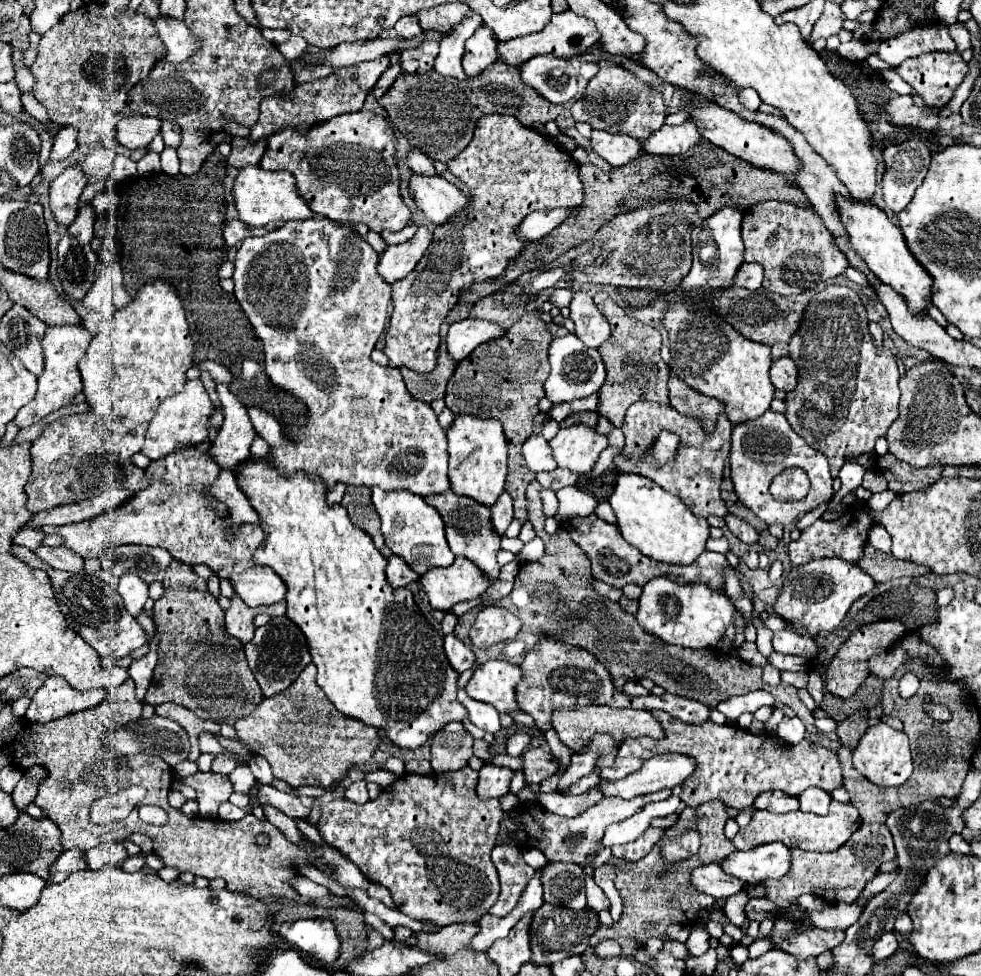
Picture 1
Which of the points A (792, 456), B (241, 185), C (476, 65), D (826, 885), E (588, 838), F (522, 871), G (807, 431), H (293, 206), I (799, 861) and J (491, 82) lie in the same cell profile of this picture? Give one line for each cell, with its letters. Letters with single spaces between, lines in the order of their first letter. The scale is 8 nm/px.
A
B H
C
D I
E
F
G
J

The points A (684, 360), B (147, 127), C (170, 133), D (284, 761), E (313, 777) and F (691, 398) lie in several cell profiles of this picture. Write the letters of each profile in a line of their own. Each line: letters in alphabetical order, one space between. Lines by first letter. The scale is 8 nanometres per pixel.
A
B
C
D E
F

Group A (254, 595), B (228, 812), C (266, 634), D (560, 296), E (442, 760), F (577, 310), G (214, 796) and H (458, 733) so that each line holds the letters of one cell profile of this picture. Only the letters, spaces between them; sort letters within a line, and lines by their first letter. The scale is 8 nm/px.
A
B
C
D
E H
F
G

